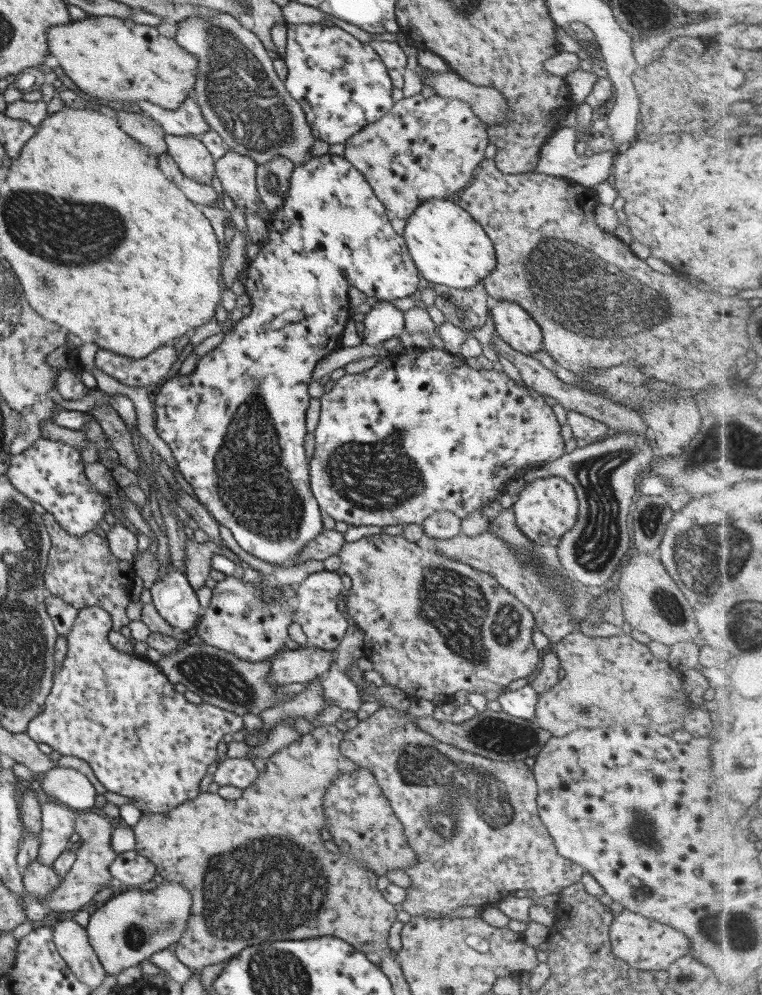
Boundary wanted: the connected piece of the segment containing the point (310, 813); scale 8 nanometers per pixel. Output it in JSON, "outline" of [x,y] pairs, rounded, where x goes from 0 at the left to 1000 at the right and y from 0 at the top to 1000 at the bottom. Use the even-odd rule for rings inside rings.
{"outline":[[[423,729],[408,733],[407,736],[398,738],[390,745],[382,746],[379,749],[365,753],[356,760],[350,761],[348,763],[348,774],[339,777],[329,791],[316,794],[318,798],[314,800],[314,803],[294,804],[285,798],[281,799],[274,796],[266,796],[252,804],[240,806],[240,809],[232,810],[219,816],[185,817],[180,827],[175,831],[171,831],[176,840],[175,854],[186,861],[194,862],[197,866],[203,869],[205,877],[209,878],[211,882],[222,886],[234,886],[243,894],[248,895],[249,902],[252,903],[252,908],[249,909],[251,917],[248,917],[245,924],[245,935],[238,939],[236,946],[230,950],[228,955],[228,960],[232,962],[232,965],[239,967],[245,973],[262,976],[265,973],[269,973],[269,971],[277,971],[277,969],[285,969],[285,967],[297,967],[315,955],[340,948],[356,948],[388,943],[423,943],[428,940],[445,943],[475,958],[500,958],[504,955],[509,955],[508,941],[513,929],[520,926],[520,916],[514,909],[503,904],[500,895],[492,891],[493,880],[487,875],[479,874],[471,867],[461,864],[455,864],[455,870],[424,870],[424,874],[429,872],[429,874],[427,874],[429,882],[445,882],[445,886],[453,884],[453,888],[429,888],[429,894],[432,894],[432,890],[445,890],[445,892],[448,892],[448,894],[445,894],[448,901],[432,901],[434,896],[429,896],[429,901],[427,901],[427,894],[424,894],[427,882],[421,880],[421,874],[419,874],[416,866],[411,864],[411,860],[413,860],[416,864],[429,864],[429,862],[432,862],[432,864],[437,866],[440,861],[442,861],[442,859],[433,857],[424,851],[424,842],[421,842],[421,832],[428,832],[428,822],[421,812],[421,805],[424,805],[429,788],[437,786],[446,778],[453,778],[470,772],[462,764],[453,762],[445,756],[448,741],[450,741],[449,736],[442,734],[437,729]]]}

